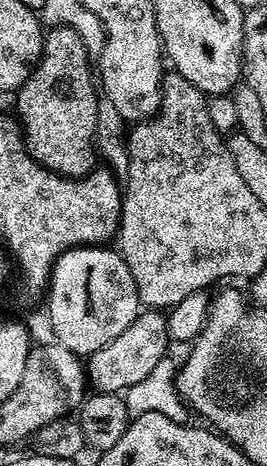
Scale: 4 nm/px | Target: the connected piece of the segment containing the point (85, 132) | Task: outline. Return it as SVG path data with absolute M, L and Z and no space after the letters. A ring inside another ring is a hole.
M65 26L51 28L49 32L42 38L42 58L34 66L34 70L30 73L30 78L25 81L18 90L16 90L16 98L18 97L18 113L16 112L16 120L21 128L22 136L26 138L26 150L32 155L32 159L36 159L36 163L40 163L44 168L51 169L53 173L58 173L62 177L86 177L90 170L95 168L96 153L94 143L94 133L98 129L98 103L100 100L99 92L96 90L96 79L90 75L92 73L92 55L86 50L84 42L74 30L70 30Z

